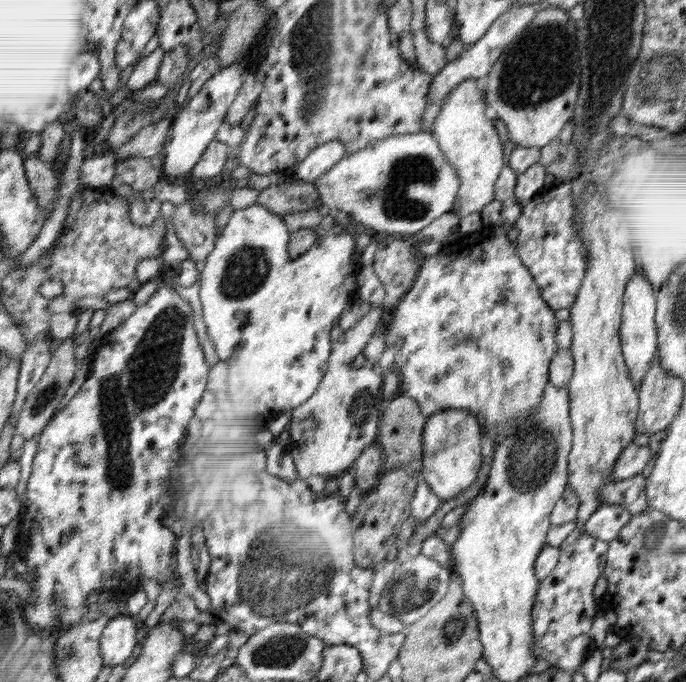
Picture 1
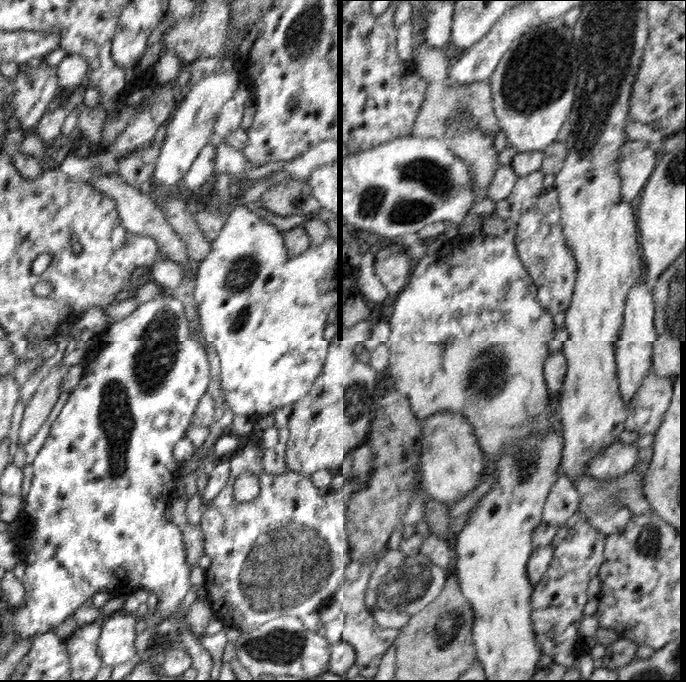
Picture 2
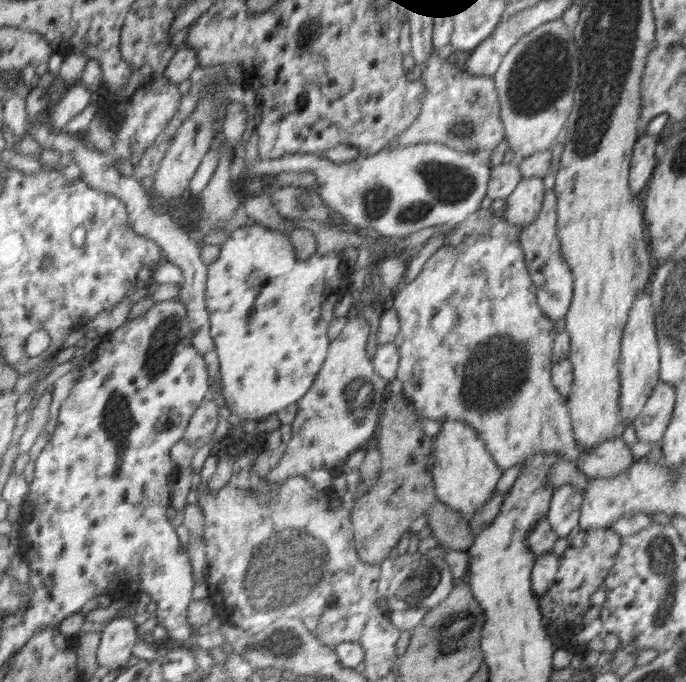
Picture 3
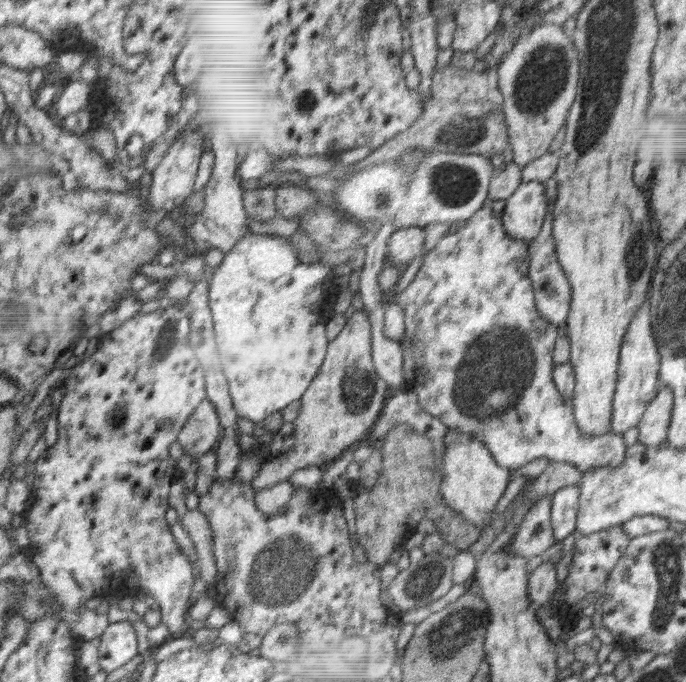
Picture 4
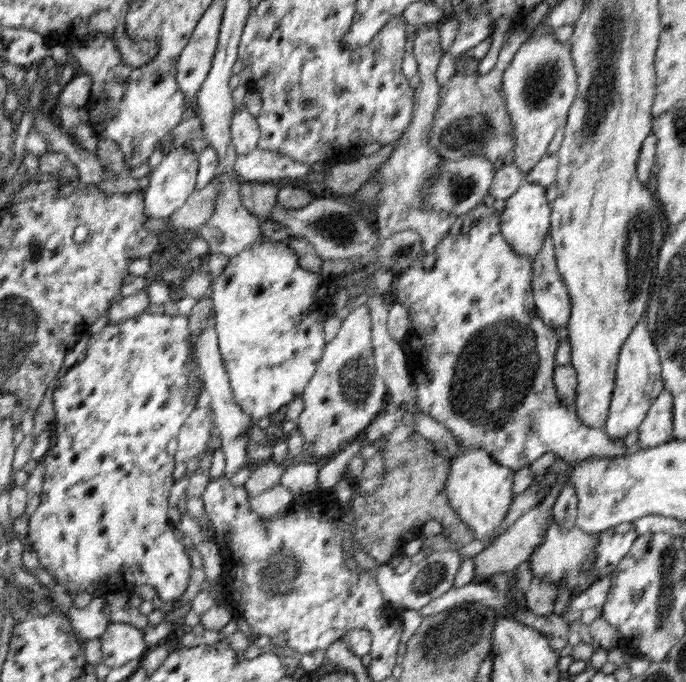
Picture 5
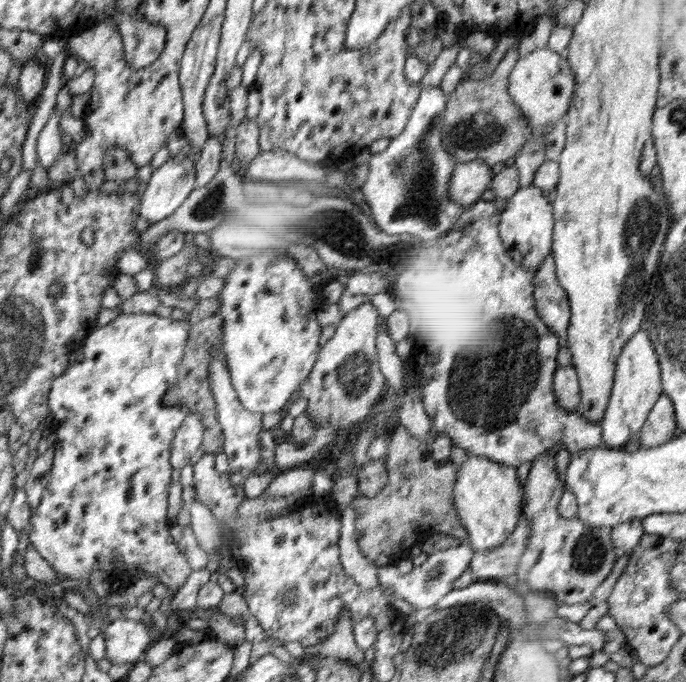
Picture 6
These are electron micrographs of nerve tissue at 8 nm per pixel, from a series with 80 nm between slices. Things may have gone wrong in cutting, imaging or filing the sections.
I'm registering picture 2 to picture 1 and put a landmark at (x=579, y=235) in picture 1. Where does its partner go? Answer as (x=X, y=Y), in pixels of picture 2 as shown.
(x=577, y=235)

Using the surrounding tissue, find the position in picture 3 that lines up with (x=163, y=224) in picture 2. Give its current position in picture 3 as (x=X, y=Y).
(x=169, y=225)

